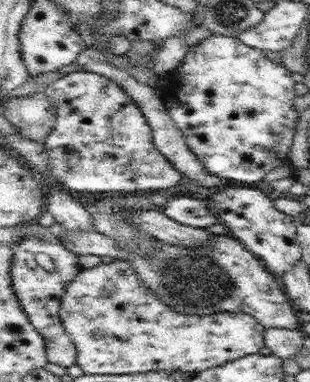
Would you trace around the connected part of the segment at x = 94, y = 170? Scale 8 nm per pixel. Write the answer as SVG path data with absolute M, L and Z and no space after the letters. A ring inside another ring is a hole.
M74 71L45 91L58 107L59 117L46 143L59 182L80 192L138 192L180 186L183 172L158 148L144 109L123 84L97 72Z

